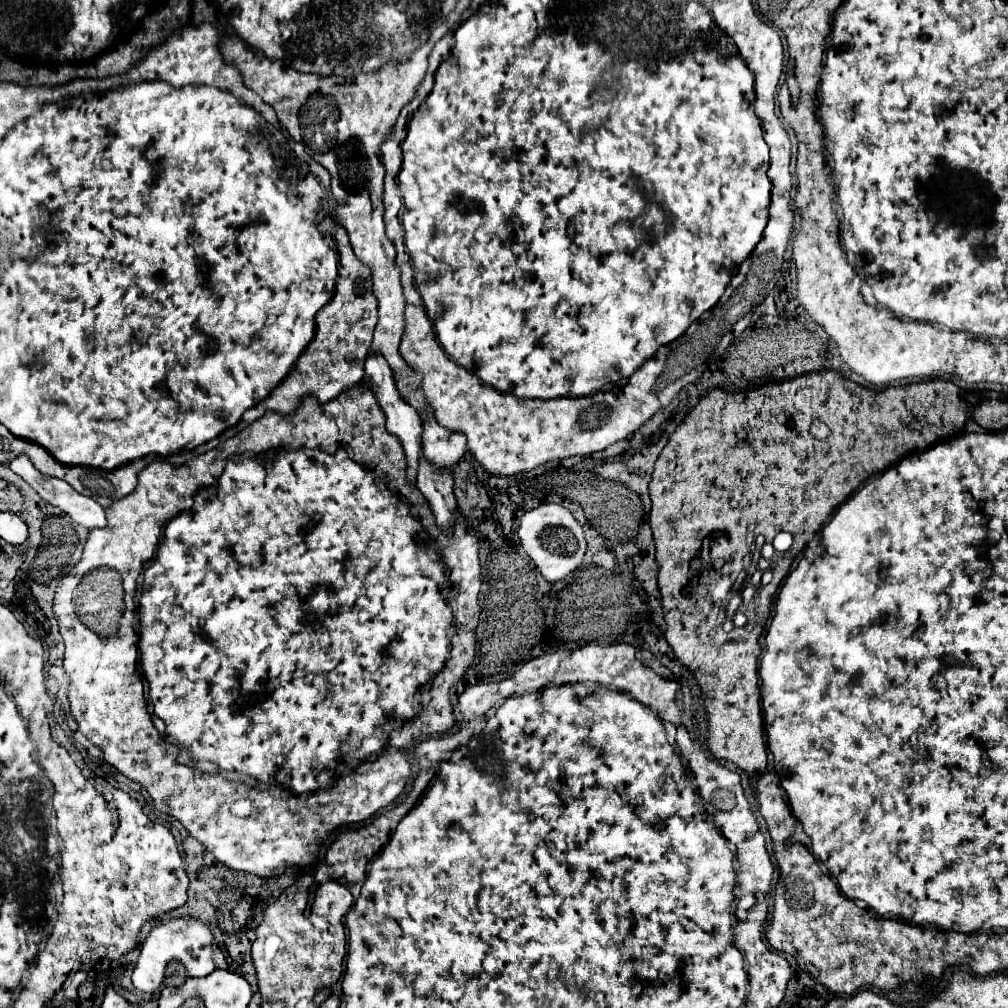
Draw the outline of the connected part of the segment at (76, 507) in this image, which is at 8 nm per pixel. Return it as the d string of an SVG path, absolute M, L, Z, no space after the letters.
M26 454L16 456L10 464L10 470L22 476L38 494L44 498L48 504L60 508L66 512L76 524L82 524L90 530L106 526L106 516L104 508L90 496L84 496L76 492L68 482L52 476L44 476L34 468L30 458Z

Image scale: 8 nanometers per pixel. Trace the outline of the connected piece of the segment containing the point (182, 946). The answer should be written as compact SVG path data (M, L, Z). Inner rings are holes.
M196 918L164 920L144 940L144 944L140 948L140 958L138 958L134 974L132 974L132 982L144 994L158 992L162 986L162 980L164 980L164 968L172 960L180 960L186 966L190 976L208 976L216 970L210 946L212 946L212 932L204 922L200 922Z

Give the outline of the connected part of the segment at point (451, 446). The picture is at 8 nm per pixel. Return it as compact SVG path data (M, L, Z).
M422 414L422 450L438 468L452 468L466 452L466 436L462 432L440 426L434 414Z

